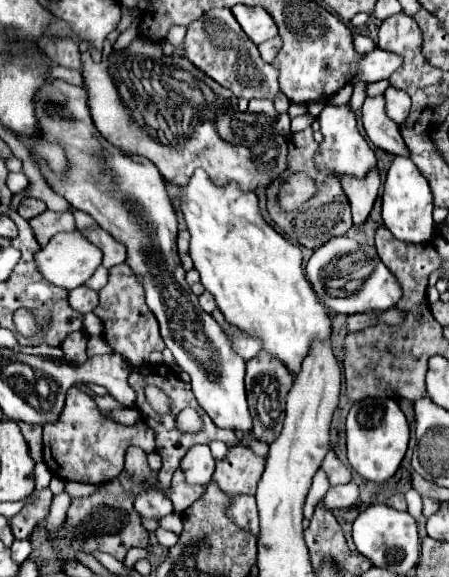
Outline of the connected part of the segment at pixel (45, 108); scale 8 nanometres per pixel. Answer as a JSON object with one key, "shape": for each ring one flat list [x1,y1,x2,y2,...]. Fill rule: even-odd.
{"shape":[[53,79,37,99,37,119,45,137,65,147,71,167,61,177,37,161,45,181,55,193,63,195,75,209,89,213,127,247,127,263,145,287,147,305,161,325,161,337,177,365,189,373,193,393,213,423,223,429,249,431,251,415,243,385,245,361,233,351,231,339,219,323,201,311,197,297,185,281,185,269,177,253,177,217,157,167,141,155,123,153,95,129,83,87],[195,351,201,351,203,357,197,357]]}

